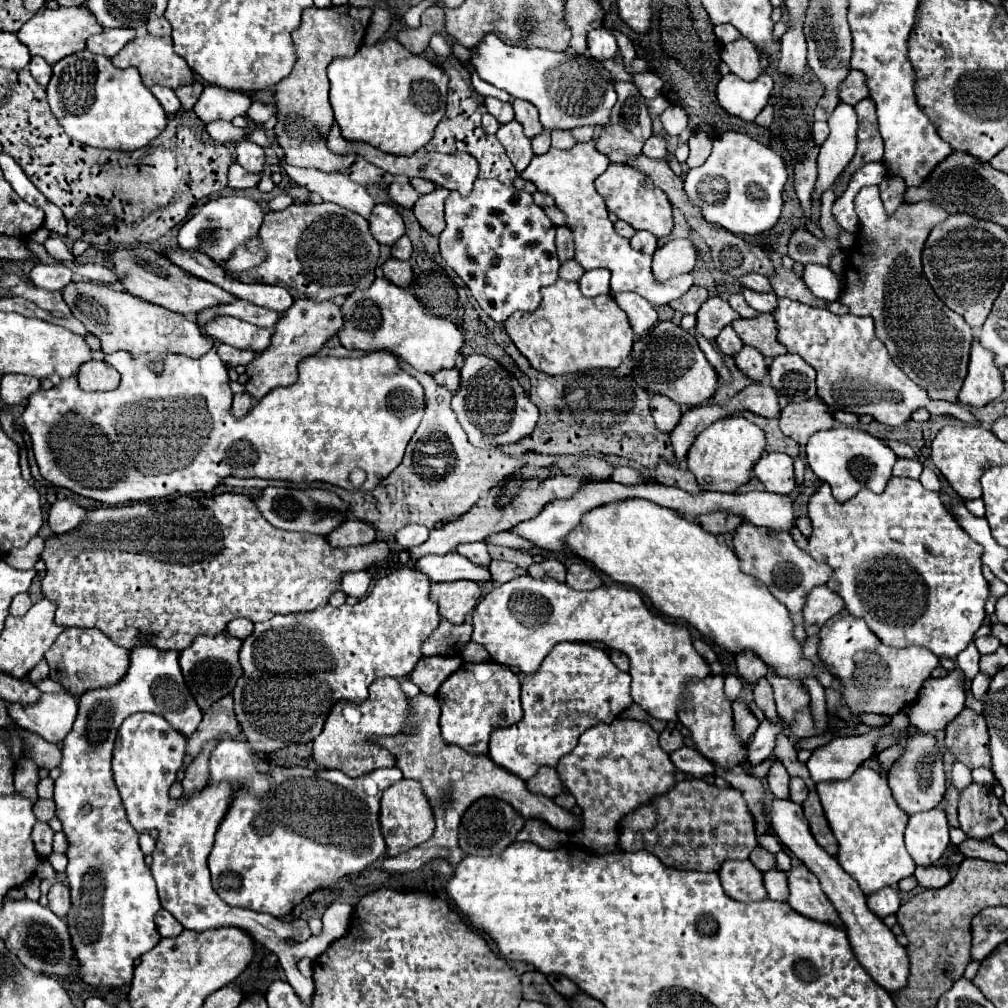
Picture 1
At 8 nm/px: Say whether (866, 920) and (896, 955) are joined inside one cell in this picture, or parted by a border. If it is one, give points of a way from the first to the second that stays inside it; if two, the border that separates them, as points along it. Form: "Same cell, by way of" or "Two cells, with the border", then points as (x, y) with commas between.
Same cell, by way of (866, 928), (886, 949)

